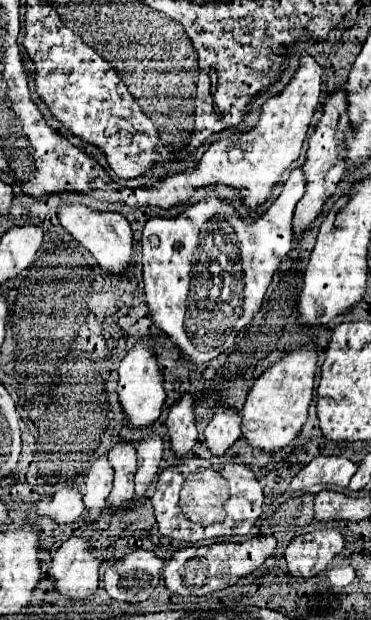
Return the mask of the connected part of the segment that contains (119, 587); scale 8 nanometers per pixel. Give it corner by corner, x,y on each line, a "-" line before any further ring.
135,550
105,570
105,590
119,602
149,600
149,594
159,586
163,566
165,560
159,560
151,550

